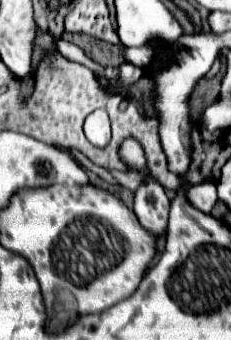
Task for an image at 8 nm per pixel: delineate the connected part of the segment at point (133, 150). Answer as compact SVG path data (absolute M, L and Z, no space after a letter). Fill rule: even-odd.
M133 138L125 140L125 142L121 144L119 154L121 154L121 158L123 158L125 164L133 166L137 172L147 174L147 168L145 168L145 154L143 154L143 148L139 146L137 140L133 140Z

